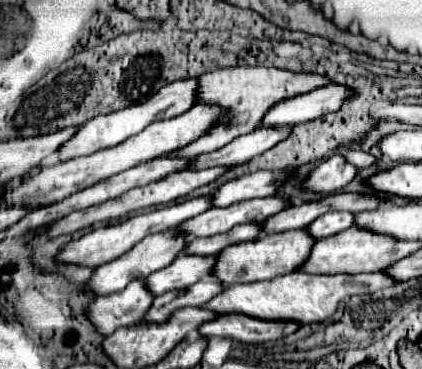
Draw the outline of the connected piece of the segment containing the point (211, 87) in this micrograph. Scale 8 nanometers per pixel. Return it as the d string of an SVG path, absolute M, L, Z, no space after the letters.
M231 66L231 68L221 68L207 72L199 76L199 102L207 104L221 104L229 112L217 124L209 134L203 138L195 140L193 144L185 146L183 150L177 150L173 154L177 156L199 156L205 152L219 150L221 146L233 142L235 138L249 134L261 126L261 118L277 104L281 98L293 98L297 94L307 94L309 90L317 90L319 86L327 86L329 78L319 76L319 74L301 74L301 72L291 72L291 70L281 70L281 68L267 68L267 66Z

